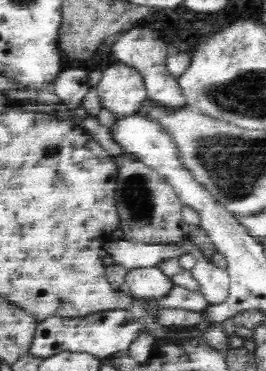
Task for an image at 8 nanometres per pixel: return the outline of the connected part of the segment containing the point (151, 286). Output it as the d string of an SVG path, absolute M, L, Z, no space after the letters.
M159 267L127 270L125 282L133 297L159 300L166 297L175 283Z

